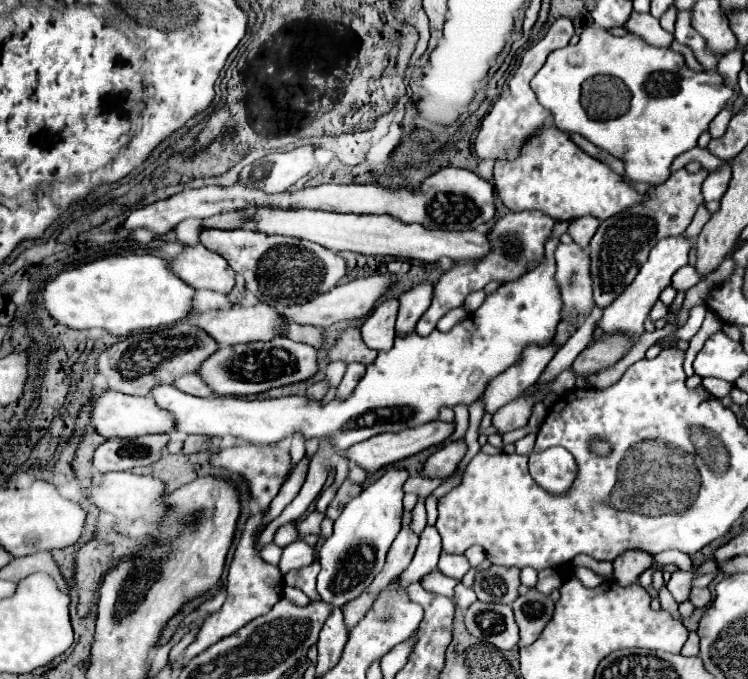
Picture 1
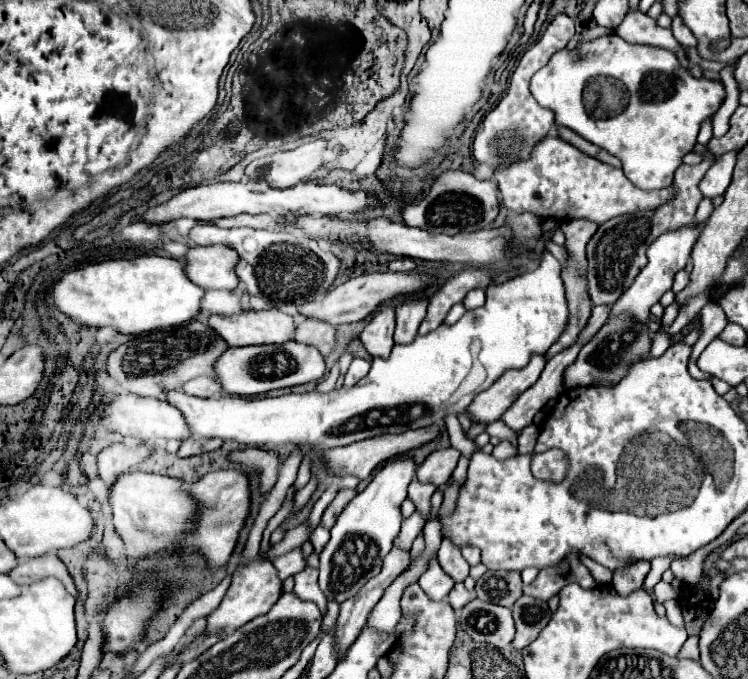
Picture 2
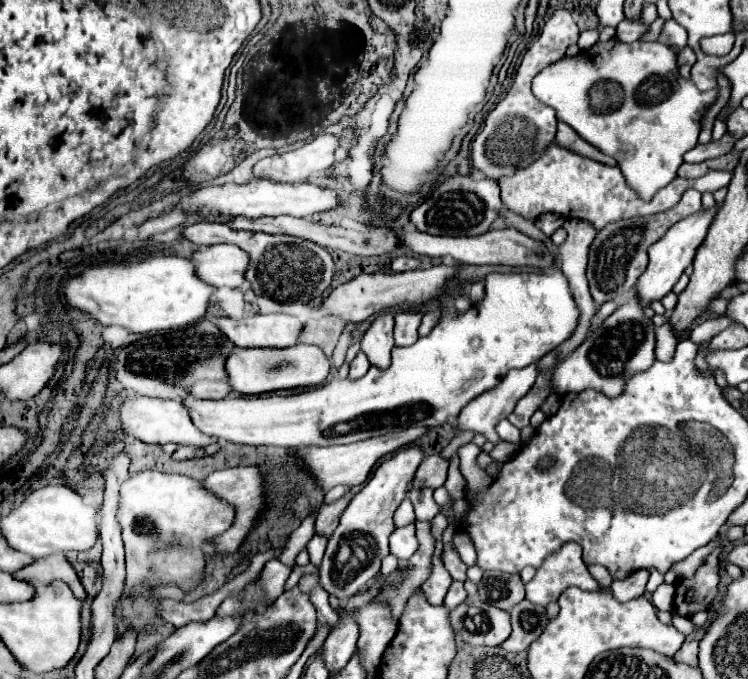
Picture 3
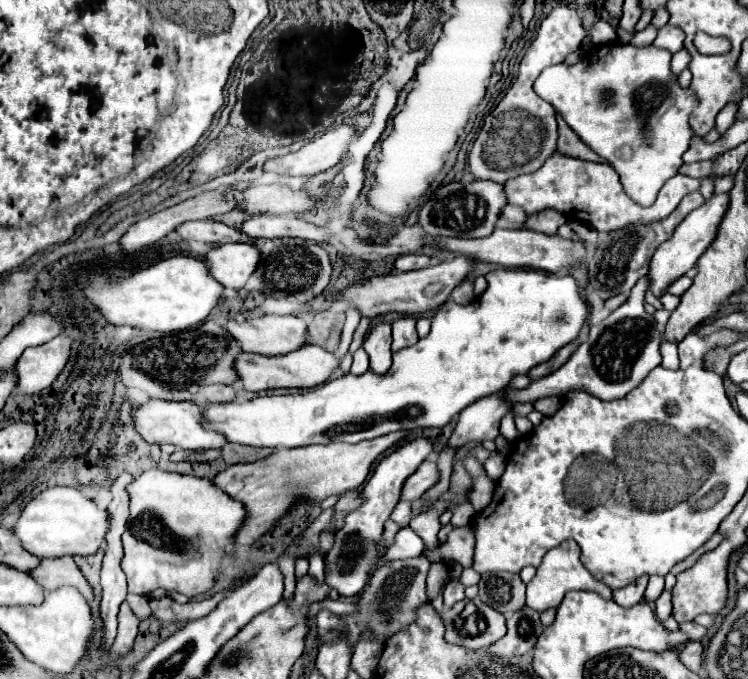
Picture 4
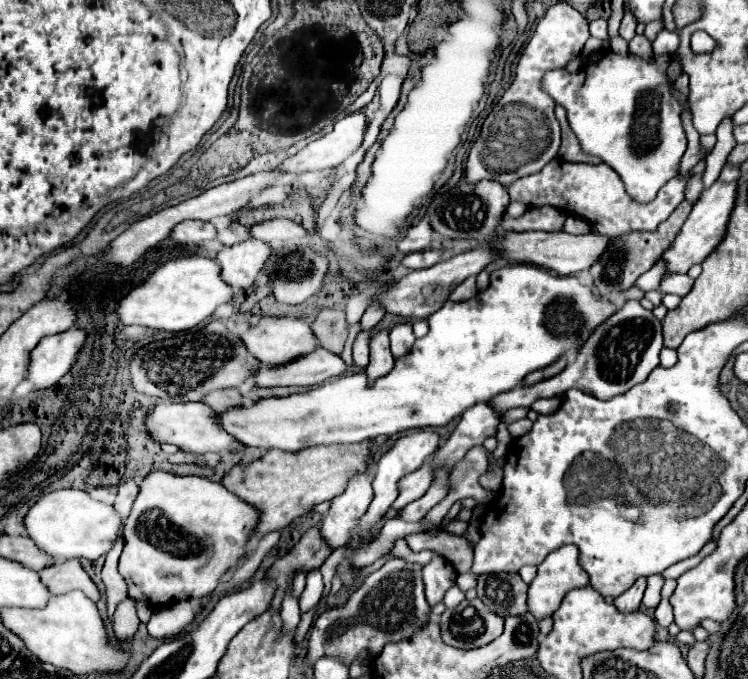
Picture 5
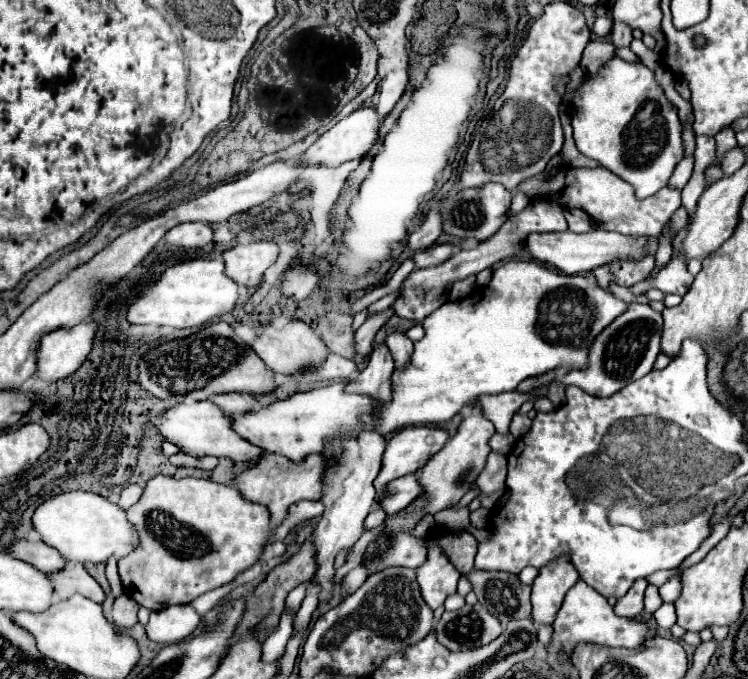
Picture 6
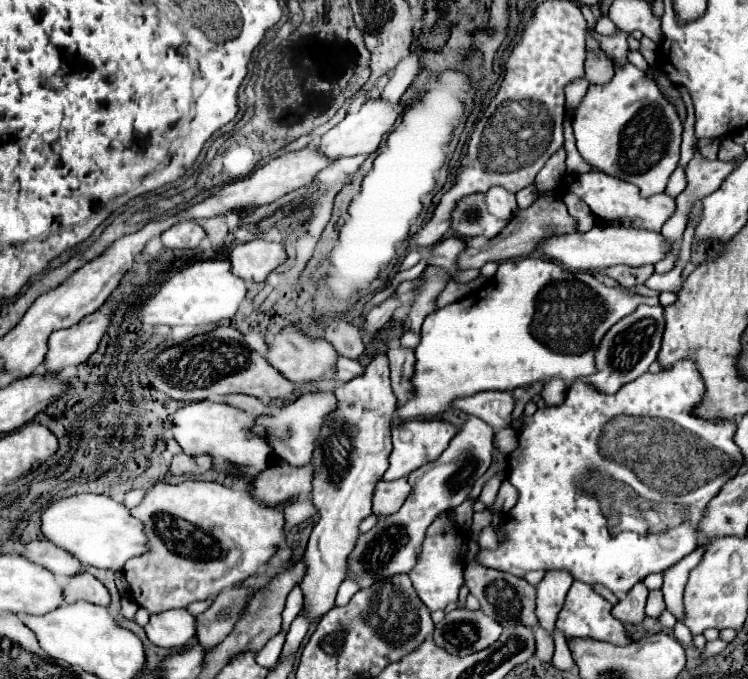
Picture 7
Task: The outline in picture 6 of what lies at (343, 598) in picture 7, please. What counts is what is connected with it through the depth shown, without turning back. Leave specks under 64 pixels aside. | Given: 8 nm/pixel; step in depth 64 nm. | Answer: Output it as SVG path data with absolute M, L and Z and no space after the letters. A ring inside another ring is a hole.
M362 565L351 570L342 580L342 593L347 597L359 589L367 578L367 570Z

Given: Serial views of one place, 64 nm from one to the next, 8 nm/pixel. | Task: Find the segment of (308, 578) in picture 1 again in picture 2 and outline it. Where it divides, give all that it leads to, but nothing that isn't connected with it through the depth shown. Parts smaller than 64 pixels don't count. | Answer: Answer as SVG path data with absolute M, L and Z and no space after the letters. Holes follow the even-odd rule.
M304 568L302 572L298 572L296 576L296 584L294 584L294 592L302 598L302 600L310 600L314 602L322 616L326 614L326 596L324 592L318 588L318 572L316 568Z

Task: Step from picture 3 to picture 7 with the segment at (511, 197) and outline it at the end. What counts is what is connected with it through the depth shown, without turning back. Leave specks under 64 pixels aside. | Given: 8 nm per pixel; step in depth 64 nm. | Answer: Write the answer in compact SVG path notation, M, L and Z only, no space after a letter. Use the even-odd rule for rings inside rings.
M598 170L580 174L576 180L568 182L568 190L574 192L576 196L580 196L590 210L594 212L594 216L598 216L600 220L604 220L606 224L620 224L620 226L632 226L632 228L656 228L660 230L662 224L674 214L676 210L676 202L672 196L668 194L656 194L652 198L642 198L640 190L624 180L612 178L608 174L602 174Z

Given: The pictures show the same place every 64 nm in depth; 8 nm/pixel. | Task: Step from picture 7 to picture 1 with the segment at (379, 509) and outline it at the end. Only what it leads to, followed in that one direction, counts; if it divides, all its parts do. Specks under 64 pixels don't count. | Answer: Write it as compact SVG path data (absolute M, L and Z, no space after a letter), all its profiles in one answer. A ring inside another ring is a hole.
M464 442L446 444L444 448L430 454L430 458L424 462L422 476L424 478L446 478L446 476L450 476L456 470L458 462L464 458L464 454L466 454Z

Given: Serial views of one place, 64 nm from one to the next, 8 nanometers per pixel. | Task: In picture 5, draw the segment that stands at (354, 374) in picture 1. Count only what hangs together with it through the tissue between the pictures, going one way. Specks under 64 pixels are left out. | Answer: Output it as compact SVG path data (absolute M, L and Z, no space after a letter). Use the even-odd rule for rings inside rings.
M364 330L364 332L360 332L358 336L356 336L356 340L354 340L354 364L356 366L366 366L368 364L368 352L370 352L370 348L368 348L368 342L370 342L370 330Z

